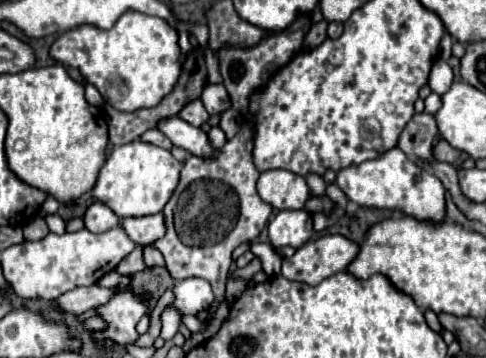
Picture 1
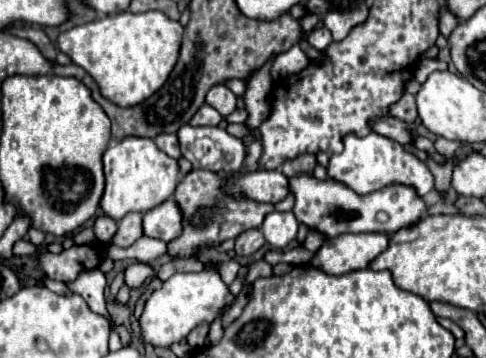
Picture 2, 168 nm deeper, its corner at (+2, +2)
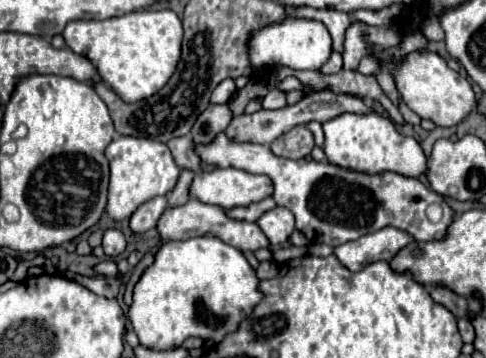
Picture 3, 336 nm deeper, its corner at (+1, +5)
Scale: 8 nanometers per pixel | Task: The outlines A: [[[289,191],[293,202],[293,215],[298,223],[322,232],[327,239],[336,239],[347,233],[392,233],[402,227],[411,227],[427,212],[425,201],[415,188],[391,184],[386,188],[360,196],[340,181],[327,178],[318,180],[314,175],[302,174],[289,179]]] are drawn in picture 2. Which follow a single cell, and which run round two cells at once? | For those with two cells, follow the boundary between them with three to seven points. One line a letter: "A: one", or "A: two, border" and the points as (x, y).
A: one

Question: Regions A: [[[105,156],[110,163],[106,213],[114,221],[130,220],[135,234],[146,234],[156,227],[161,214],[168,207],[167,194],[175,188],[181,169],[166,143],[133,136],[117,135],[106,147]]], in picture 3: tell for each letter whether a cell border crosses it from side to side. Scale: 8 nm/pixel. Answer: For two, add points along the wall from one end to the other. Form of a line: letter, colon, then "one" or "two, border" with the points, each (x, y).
A: two, border (165, 196), (157, 195), (149, 198), (129, 218)

